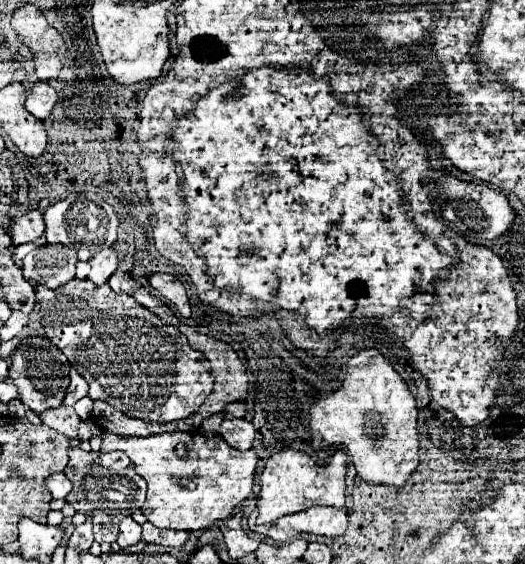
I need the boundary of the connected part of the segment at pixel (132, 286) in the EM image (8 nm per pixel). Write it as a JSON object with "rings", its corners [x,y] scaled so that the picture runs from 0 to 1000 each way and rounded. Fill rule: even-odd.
{"rings":[[[217,482],[217,486],[210,489],[206,504],[210,504],[210,511],[213,511],[217,518],[240,518],[240,521],[248,521],[248,525],[259,525],[263,518],[274,518],[274,511],[270,511],[248,486],[240,486],[240,482]]]}

